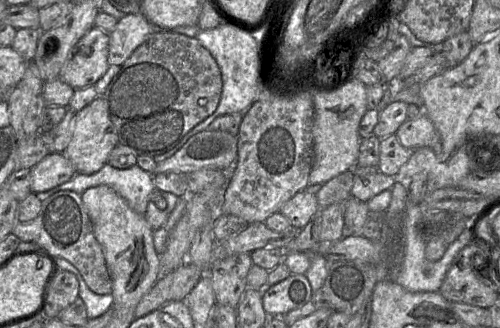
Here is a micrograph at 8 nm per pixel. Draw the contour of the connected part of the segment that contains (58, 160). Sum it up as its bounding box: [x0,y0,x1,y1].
[30,153,77,191]

